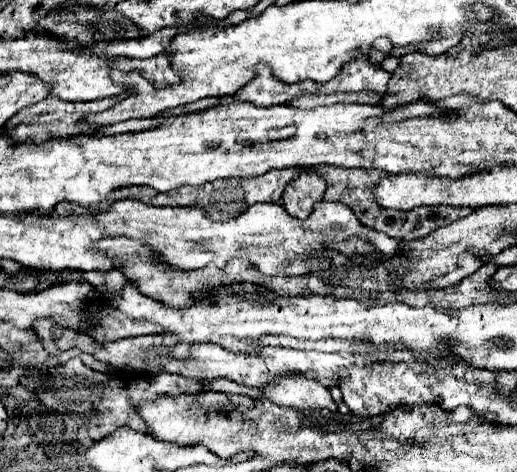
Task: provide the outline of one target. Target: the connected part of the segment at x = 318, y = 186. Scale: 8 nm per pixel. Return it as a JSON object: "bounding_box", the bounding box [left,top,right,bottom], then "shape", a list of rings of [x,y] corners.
{"bounding_box":[283,172,325,218],"shape":[[[303,172],[297,180],[287,184],[283,192],[283,206],[295,218],[305,218],[313,212],[313,205],[323,200],[325,182],[315,172]]]}

